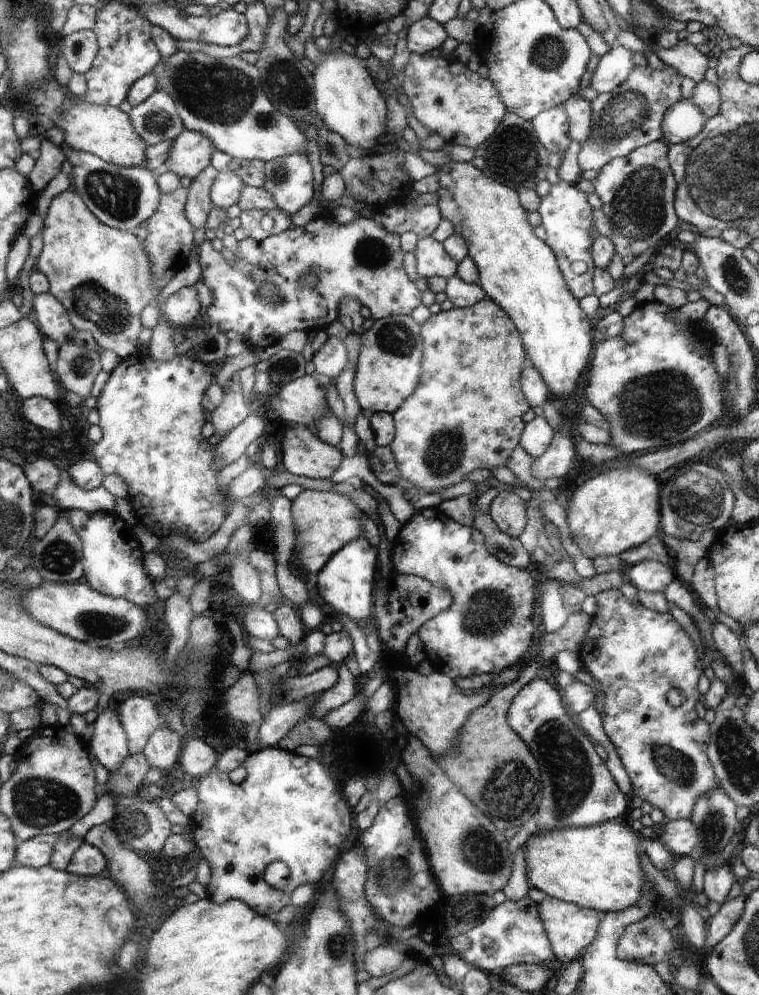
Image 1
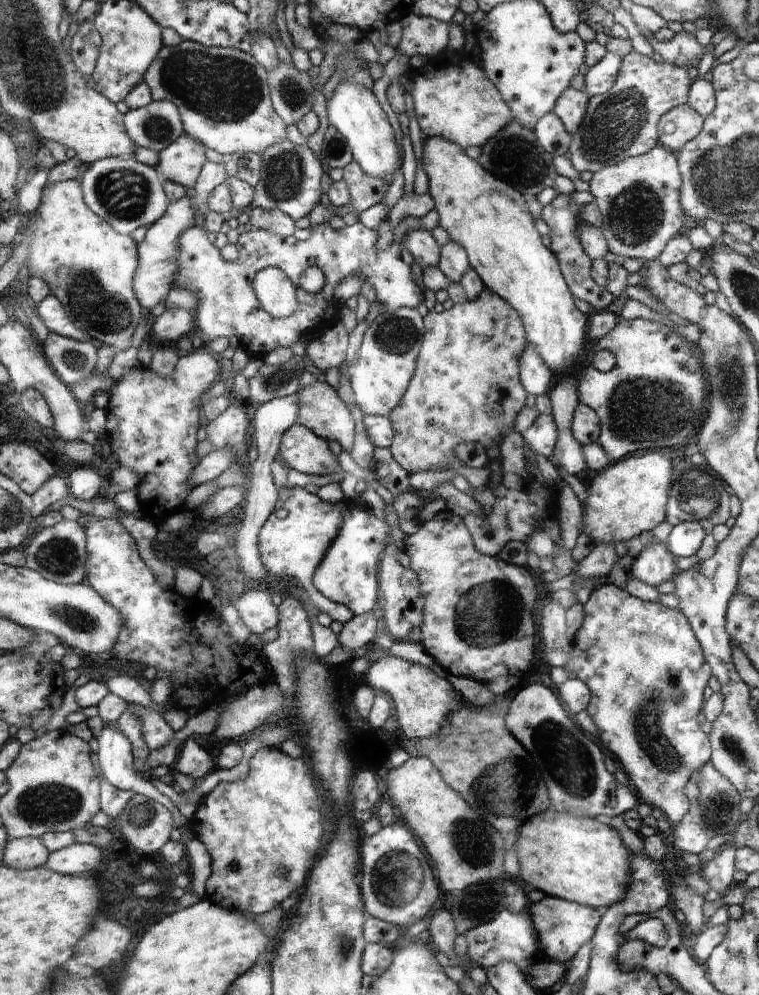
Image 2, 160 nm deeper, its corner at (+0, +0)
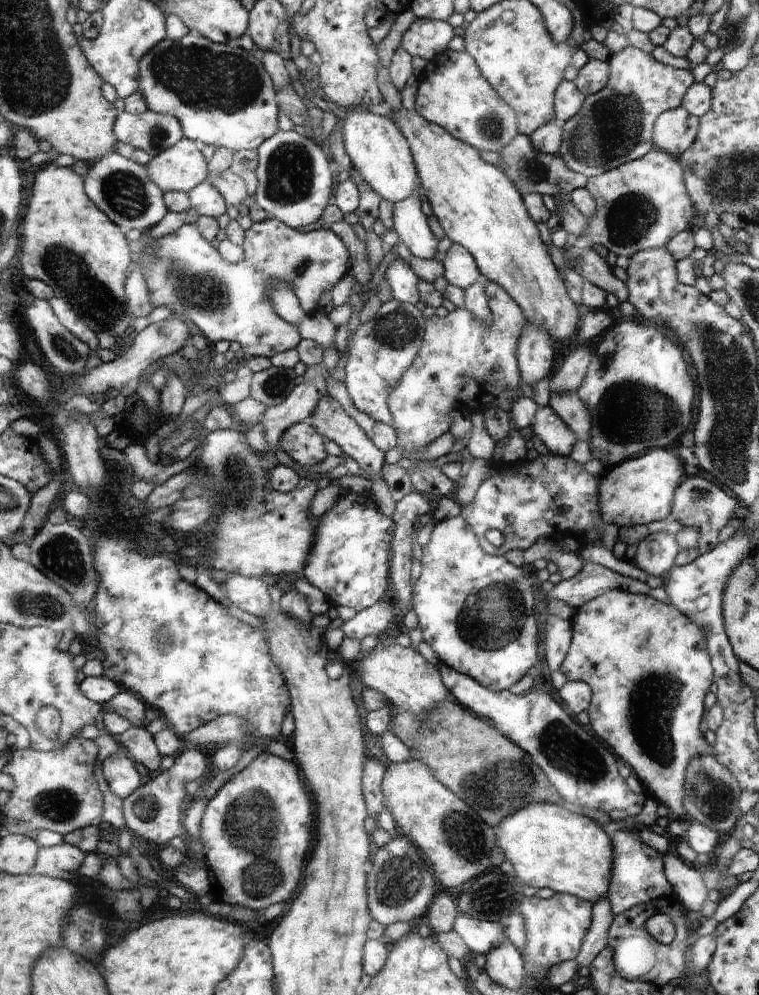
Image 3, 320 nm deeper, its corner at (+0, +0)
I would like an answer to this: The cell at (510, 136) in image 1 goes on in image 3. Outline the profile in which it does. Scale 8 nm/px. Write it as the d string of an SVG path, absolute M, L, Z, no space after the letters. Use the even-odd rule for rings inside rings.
M518 134L512 139L511 144L507 144L501 151L502 162L505 164L504 170L510 180L518 186L522 194L538 193L539 195L549 194L554 197L562 194L569 195L573 190L586 186L587 176L574 172L561 158L560 153L549 155L538 152L530 142L529 136Z

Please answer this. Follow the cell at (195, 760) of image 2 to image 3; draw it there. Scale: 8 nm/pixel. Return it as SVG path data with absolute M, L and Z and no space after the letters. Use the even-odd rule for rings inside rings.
M184 746L176 755L174 765L169 769L162 771L159 776L153 780L146 780L130 796L123 800L123 815L126 826L136 832L138 836L164 846L176 836L184 837L184 828L182 828L182 802L184 802L184 776L192 776L192 780L200 778L206 770L206 761L204 756L198 752L194 746Z

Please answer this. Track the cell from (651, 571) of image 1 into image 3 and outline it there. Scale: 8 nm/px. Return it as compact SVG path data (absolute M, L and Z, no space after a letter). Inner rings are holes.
M650 533L639 542L632 561L646 575L667 578L678 554L678 541L674 533Z

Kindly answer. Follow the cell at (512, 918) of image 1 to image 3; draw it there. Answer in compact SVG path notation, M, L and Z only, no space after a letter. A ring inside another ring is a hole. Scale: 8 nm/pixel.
M457 913L453 929L464 940L471 955L487 955L494 945L508 939L504 920L481 921L466 913Z

